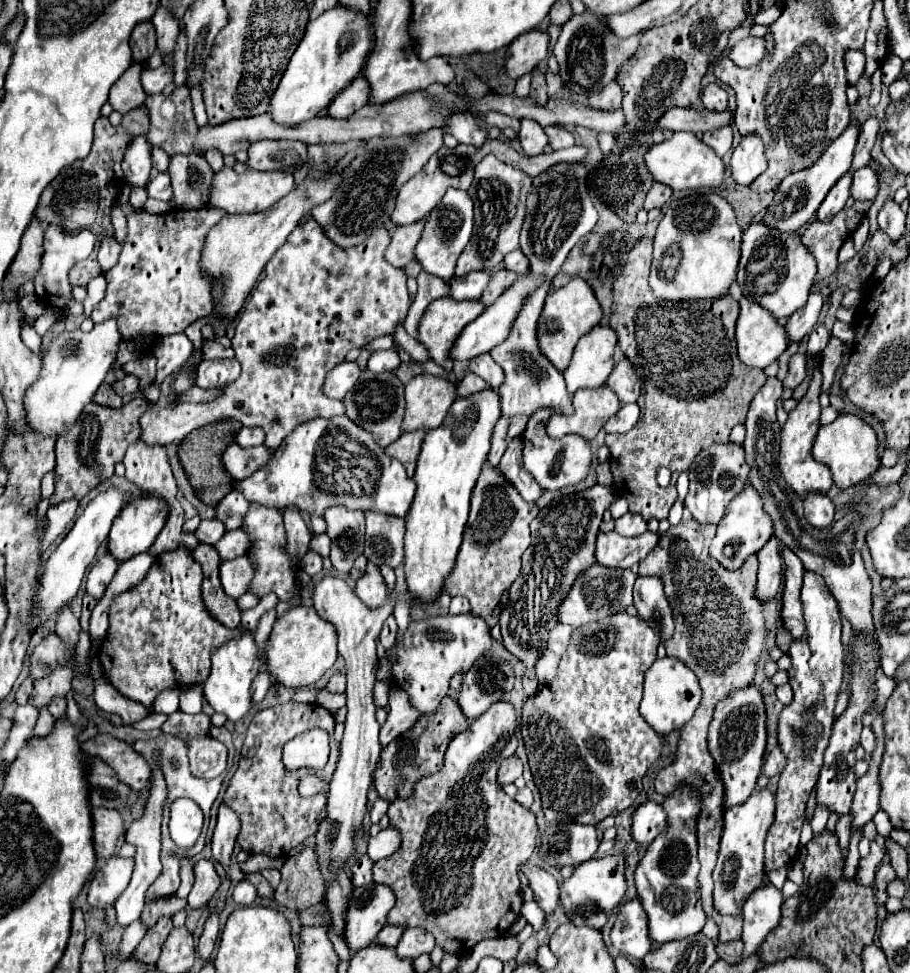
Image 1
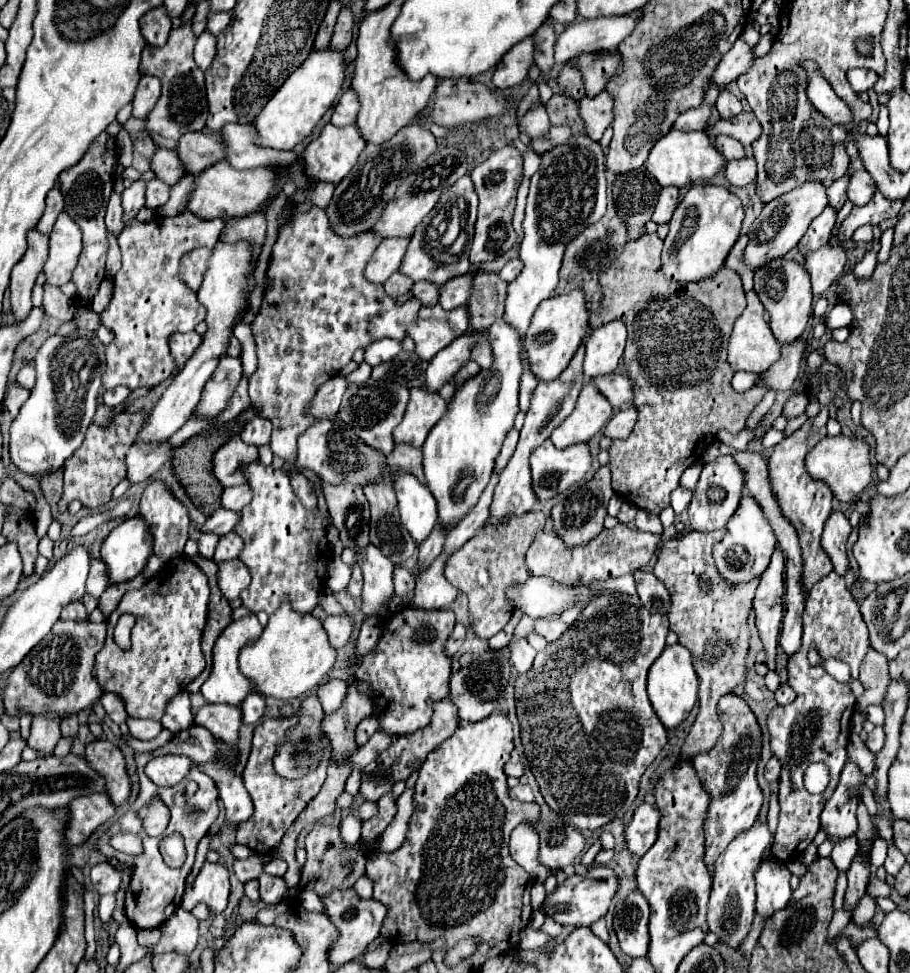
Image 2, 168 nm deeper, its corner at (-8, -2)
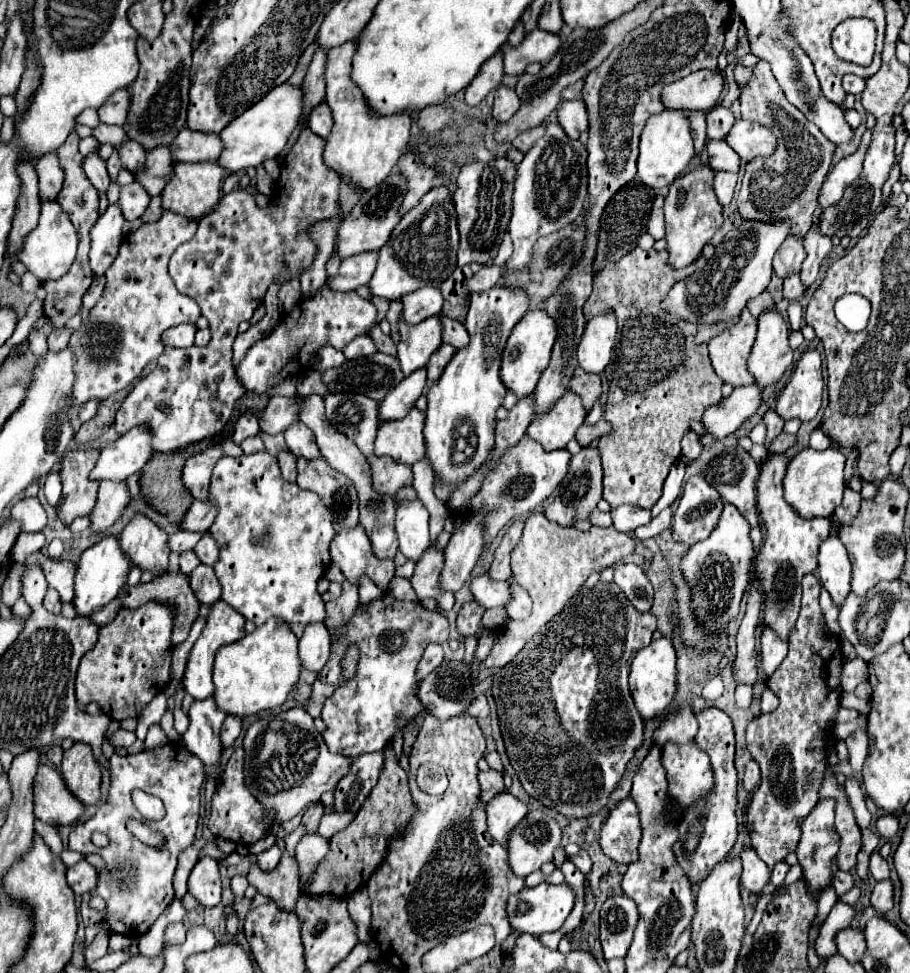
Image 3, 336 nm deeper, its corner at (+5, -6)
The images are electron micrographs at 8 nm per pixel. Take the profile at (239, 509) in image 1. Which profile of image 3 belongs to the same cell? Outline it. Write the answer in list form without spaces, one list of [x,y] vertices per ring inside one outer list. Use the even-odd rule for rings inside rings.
[[[177,531],[169,537],[169,547],[171,551],[177,551],[177,553],[183,553],[183,551],[189,551],[195,547],[195,543],[203,537],[203,533],[191,533],[191,531]]]

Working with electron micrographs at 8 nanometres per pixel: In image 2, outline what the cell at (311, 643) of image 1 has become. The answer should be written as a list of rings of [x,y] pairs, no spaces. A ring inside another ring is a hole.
[[[280,607],[274,615],[270,615],[262,635],[242,647],[238,661],[240,673],[250,679],[256,693],[274,699],[294,699],[320,685],[336,661],[336,651],[330,647],[320,619],[296,613],[292,607]]]

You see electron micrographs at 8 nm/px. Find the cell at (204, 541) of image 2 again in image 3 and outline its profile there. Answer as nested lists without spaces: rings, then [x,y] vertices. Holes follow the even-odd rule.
[[[185,551],[185,553],[181,553],[181,557],[179,557],[179,563],[181,563],[181,571],[183,573],[191,573],[201,561],[197,559],[197,555],[195,555],[195,551]]]

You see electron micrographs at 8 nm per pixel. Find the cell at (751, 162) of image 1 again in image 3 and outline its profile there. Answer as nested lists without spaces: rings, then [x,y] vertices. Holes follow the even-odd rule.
[[[713,171],[713,173],[715,173],[715,195],[719,203],[727,207],[737,185],[737,173],[725,173],[725,171]]]

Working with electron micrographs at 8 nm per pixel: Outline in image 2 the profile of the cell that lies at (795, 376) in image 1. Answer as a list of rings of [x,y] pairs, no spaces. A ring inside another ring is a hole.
[[[806,393],[792,395],[792,397],[786,401],[782,415],[784,415],[786,419],[794,419],[794,417],[798,417],[798,415],[802,415],[802,413],[806,411],[806,405],[808,405],[808,397],[806,397]]]

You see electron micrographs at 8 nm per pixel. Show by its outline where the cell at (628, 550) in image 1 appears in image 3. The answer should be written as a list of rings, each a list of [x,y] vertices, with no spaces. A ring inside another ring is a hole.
[[[531,513],[525,519],[521,541],[511,551],[511,569],[519,585],[529,595],[533,595],[533,611],[529,619],[509,619],[497,631],[493,651],[485,659],[485,665],[503,667],[505,663],[509,663],[545,623],[549,623],[557,613],[563,611],[565,603],[577,593],[577,589],[591,573],[603,571],[617,561],[633,555],[635,545],[637,541],[631,535],[619,533],[615,531],[615,527],[591,527],[591,531],[579,531],[575,527],[561,527],[557,523],[551,523],[543,513]]]

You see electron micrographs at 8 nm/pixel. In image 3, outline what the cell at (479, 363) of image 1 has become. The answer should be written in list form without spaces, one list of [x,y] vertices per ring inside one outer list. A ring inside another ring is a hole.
[[[441,317],[441,321],[443,321],[443,343],[453,345],[455,349],[469,345],[469,333],[463,323],[453,321],[449,317]]]

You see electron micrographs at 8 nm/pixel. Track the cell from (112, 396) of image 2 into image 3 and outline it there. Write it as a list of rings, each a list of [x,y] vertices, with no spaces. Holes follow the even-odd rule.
[[[93,399],[93,401],[89,401],[89,403],[83,403],[83,405],[81,405],[81,411],[79,411],[79,419],[81,419],[81,423],[85,423],[85,421],[93,419],[93,415],[97,413],[99,403],[101,403],[101,401]]]

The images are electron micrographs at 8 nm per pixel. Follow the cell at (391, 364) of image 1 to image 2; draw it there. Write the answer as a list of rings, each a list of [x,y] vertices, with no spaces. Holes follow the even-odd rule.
[[[378,339],[378,341],[374,341],[374,343],[370,343],[366,347],[364,361],[370,367],[376,367],[376,365],[380,365],[384,361],[394,359],[394,355],[398,355],[398,351],[402,351],[400,341],[394,341],[394,339]]]

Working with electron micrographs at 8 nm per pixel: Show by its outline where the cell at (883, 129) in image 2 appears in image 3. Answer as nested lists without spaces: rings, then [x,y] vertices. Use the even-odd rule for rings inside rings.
[[[867,129],[862,136],[857,153],[841,159],[831,169],[825,183],[821,185],[821,193],[819,193],[819,203],[823,209],[837,205],[841,201],[841,195],[845,193],[845,189],[857,181],[857,175],[861,175],[863,159],[871,142],[871,137],[872,130]]]

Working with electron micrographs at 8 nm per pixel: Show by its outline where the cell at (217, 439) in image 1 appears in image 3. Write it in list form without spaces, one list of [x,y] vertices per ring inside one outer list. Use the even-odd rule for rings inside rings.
[[[203,441],[203,443],[195,443],[195,445],[189,445],[189,447],[179,449],[179,451],[153,453],[151,459],[149,459],[149,463],[143,467],[143,473],[141,473],[141,491],[143,491],[143,497],[149,497],[149,503],[153,507],[157,507],[161,513],[165,513],[169,517],[169,521],[175,523],[175,525],[181,523],[181,519],[185,517],[185,511],[189,511],[189,507],[193,503],[193,497],[181,485],[181,471],[185,467],[185,461],[191,455],[201,453],[209,443],[211,441]]]

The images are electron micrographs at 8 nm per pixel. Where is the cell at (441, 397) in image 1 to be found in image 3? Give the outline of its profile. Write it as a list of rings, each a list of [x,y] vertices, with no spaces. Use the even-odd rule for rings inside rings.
[[[413,407],[407,417],[395,421],[383,421],[375,439],[375,455],[389,455],[399,463],[413,465],[425,457],[423,441],[425,413]]]

